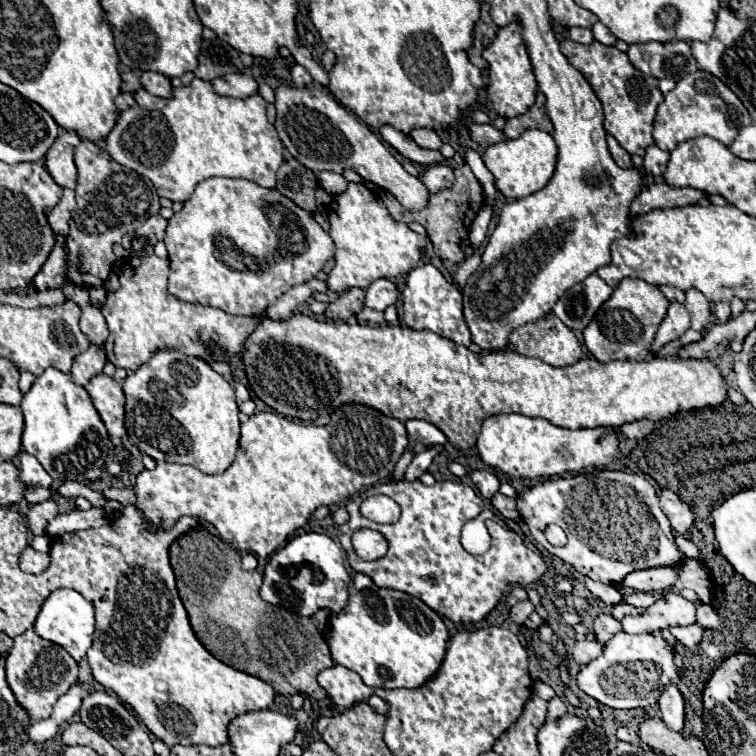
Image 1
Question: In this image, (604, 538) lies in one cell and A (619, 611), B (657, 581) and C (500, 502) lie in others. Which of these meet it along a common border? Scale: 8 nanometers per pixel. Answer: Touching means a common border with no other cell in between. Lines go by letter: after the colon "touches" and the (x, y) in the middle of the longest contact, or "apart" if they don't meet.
A: apart
B: touches (638, 569)
C: touches (516, 508)

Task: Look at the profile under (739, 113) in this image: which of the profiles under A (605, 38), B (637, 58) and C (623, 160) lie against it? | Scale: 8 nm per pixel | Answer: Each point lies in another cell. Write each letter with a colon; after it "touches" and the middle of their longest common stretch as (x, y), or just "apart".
A: apart
B: touches (687, 75)
C: apart

